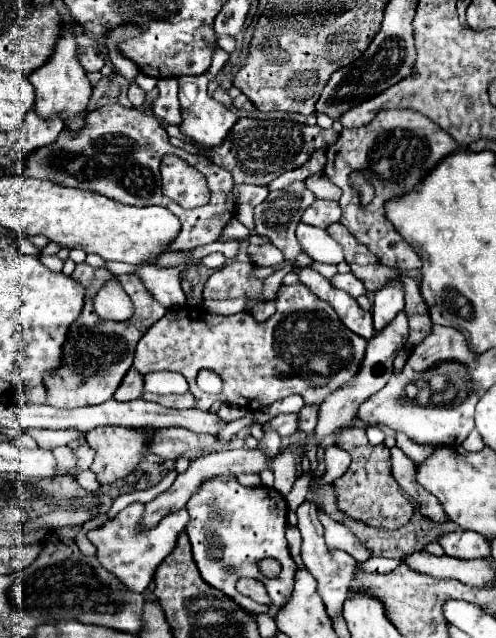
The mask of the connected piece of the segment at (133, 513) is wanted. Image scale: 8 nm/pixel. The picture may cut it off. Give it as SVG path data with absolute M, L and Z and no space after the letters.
M131 503L129 507L119 511L113 521L87 533L87 539L97 547L95 557L99 559L99 563L107 571L117 575L117 579L121 579L121 583L125 583L125 587L129 587L129 591L137 591L137 593L143 593L147 589L149 581L153 579L155 569L173 551L173 547L177 543L177 535L185 529L185 525L189 521L189 513L185 509L181 509L181 511L167 515L155 529L141 533L139 531L141 513L143 513L143 503Z

